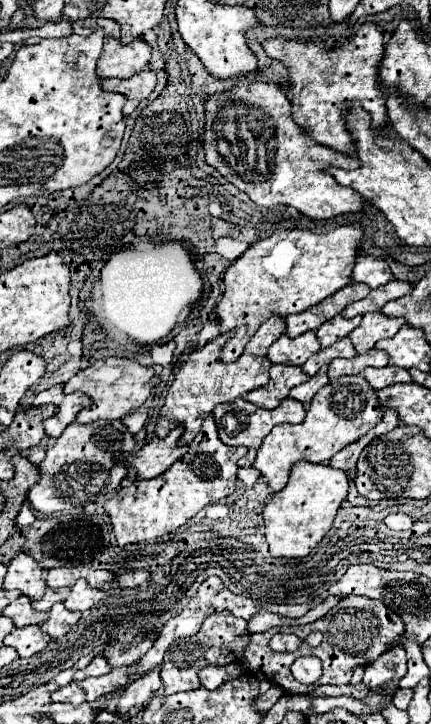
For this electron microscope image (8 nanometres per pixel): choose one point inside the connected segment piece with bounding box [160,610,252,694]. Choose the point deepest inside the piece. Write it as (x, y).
(223, 638)

